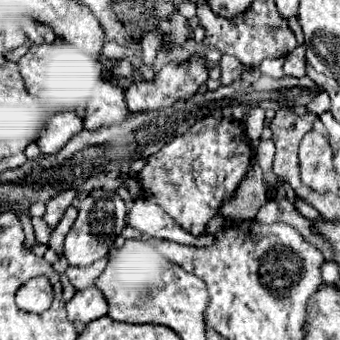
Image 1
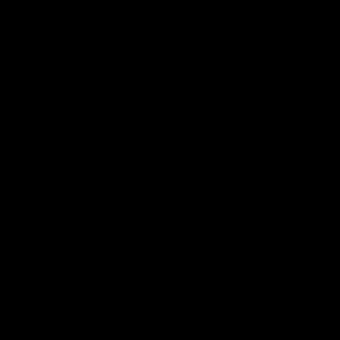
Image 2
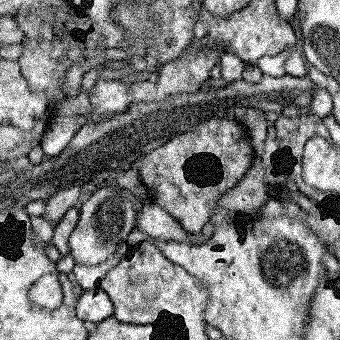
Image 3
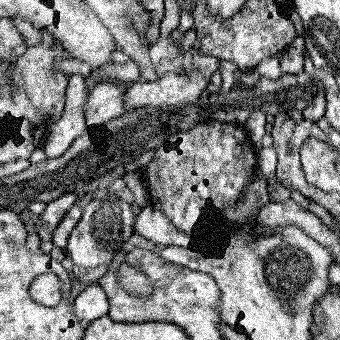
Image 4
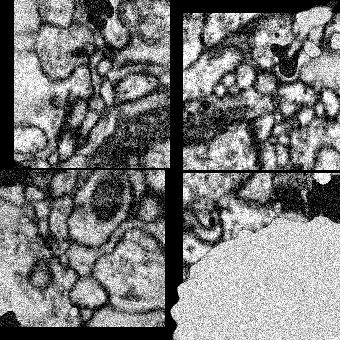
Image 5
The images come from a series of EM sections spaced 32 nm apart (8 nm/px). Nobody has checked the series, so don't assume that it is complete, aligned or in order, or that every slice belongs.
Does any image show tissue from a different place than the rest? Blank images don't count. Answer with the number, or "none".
none

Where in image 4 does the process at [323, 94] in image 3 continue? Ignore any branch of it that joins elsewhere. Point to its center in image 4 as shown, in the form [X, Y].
[316, 110]

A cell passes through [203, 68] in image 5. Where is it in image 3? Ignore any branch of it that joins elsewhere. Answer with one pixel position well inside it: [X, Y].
[185, 74]

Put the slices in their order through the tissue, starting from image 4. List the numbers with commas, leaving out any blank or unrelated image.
4, 1, 3, 5

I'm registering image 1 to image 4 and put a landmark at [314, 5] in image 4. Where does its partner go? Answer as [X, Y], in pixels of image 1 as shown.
[316, 18]

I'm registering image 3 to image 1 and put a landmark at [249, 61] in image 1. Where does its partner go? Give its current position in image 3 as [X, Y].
[248, 59]

